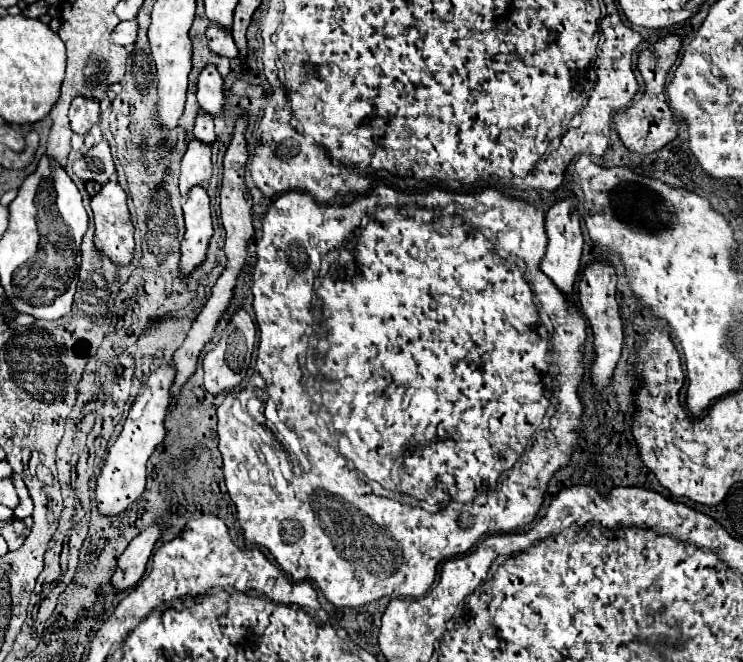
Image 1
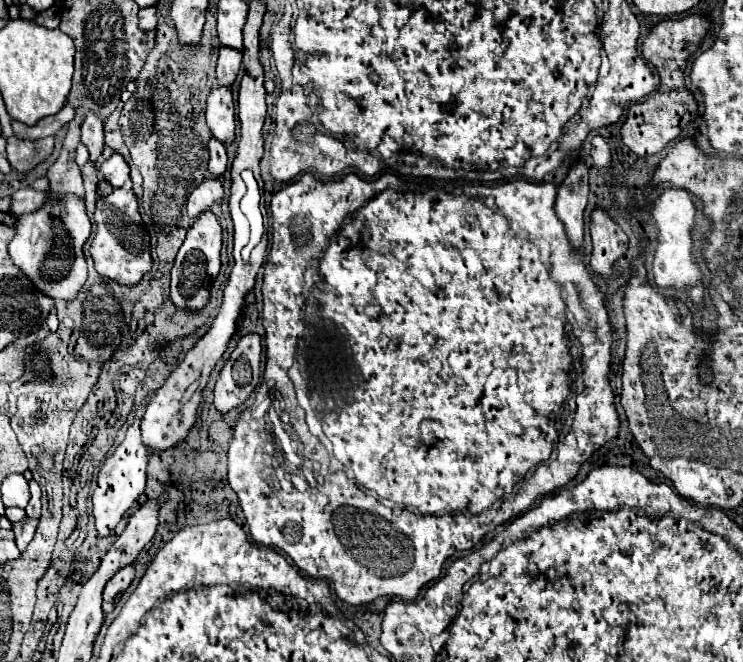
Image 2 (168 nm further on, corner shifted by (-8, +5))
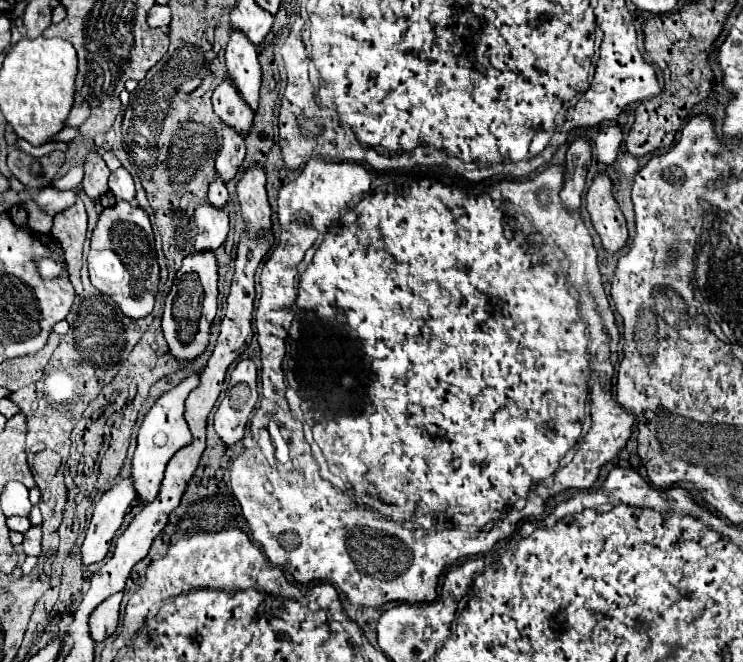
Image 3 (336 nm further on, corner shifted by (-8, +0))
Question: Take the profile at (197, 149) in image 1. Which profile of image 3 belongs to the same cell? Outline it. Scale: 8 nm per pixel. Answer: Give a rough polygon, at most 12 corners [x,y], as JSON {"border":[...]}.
{"border":[[202,201],[194,209],[196,251],[218,249],[228,213]]}

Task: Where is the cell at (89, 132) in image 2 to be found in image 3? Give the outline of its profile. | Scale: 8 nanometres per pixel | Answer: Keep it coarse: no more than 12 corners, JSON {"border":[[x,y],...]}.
{"border":[[98,149],[84,159],[84,193],[94,201],[108,191],[108,175]]}

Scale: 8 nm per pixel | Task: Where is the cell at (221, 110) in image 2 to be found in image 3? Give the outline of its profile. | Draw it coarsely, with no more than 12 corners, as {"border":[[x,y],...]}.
{"border":[[222,123],[216,171],[228,183],[236,177],[246,147],[242,135]]}

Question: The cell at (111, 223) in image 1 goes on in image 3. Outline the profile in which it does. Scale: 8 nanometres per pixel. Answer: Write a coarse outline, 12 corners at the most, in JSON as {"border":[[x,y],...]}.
{"border":[[118,199],[90,239],[92,285],[124,315],[152,313],[150,219]]}

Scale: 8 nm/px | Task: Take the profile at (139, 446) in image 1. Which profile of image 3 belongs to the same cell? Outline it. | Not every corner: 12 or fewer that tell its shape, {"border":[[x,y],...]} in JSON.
{"border":[[132,477],[120,479],[94,507],[82,543],[84,565],[108,555],[126,509]]}

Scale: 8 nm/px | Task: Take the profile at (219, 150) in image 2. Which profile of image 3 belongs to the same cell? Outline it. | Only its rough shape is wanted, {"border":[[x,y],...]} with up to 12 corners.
{"border":[[220,175],[210,183],[208,201],[226,207],[228,191]]}

